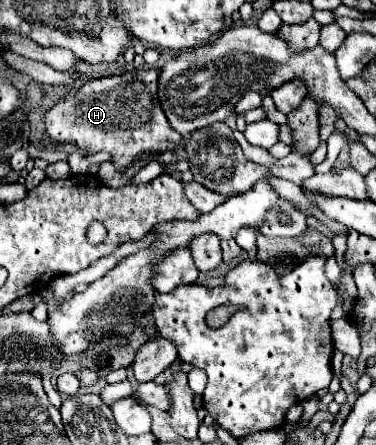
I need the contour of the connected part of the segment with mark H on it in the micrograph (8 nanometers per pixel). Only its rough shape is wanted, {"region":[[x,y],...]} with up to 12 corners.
{"region":[[159,69],[101,77],[45,115],[57,143],[115,167],[173,151]]}

